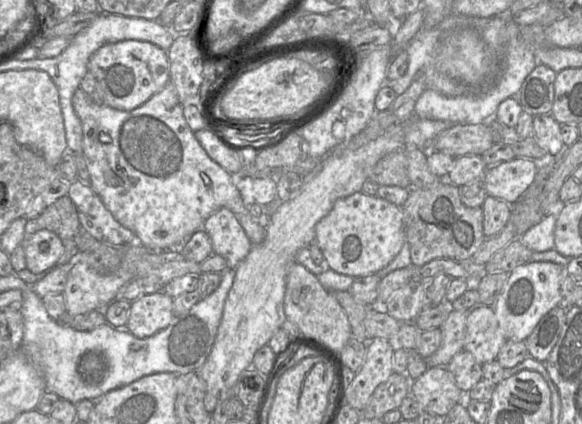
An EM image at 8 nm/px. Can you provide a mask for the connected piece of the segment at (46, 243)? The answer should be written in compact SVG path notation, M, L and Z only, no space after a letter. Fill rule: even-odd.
M46 229L39 230L25 247L27 269L34 274L49 272L57 266L63 251L64 246L57 234Z

